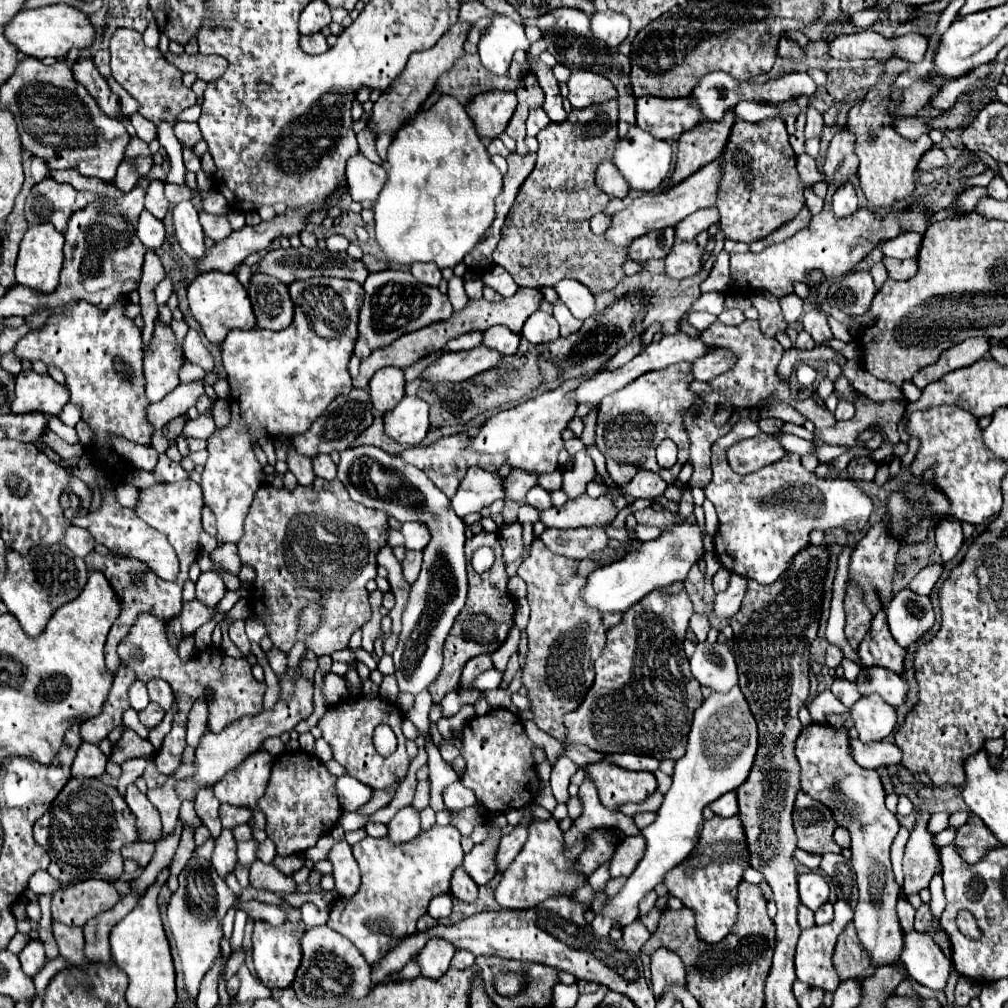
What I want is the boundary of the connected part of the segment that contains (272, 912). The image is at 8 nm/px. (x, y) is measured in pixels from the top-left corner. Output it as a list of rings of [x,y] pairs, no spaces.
[[[190,857],[186,867],[178,875],[180,887],[172,895],[168,903],[168,921],[170,929],[174,933],[174,941],[178,947],[178,955],[184,965],[184,981],[186,989],[196,997],[196,989],[204,977],[204,973],[212,967],[212,961],[216,959],[220,951],[220,939],[222,939],[222,917],[231,907],[239,907],[244,910],[251,919],[268,919],[272,925],[280,925],[284,921],[284,911],[278,905],[260,903],[256,900],[242,901],[236,893],[228,889],[224,879],[216,873],[212,863],[204,857]]]

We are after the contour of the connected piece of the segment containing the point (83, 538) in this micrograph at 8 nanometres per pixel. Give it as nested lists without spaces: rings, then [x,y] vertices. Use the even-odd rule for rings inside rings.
[[[70,527],[62,539],[62,543],[72,551],[76,553],[78,557],[86,557],[90,551],[94,551],[94,541],[92,541],[92,535],[82,529],[82,527]]]

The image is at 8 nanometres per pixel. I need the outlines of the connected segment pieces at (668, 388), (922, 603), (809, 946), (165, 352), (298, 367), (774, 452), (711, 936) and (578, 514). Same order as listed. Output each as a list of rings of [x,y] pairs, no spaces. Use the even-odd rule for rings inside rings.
[[[682,361],[660,371],[644,373],[636,381],[628,383],[628,387],[604,397],[598,409],[596,447],[606,457],[608,473],[614,479],[614,485],[626,485],[642,469],[656,471],[668,485],[676,483],[680,469],[688,461],[690,441],[682,419],[686,409],[696,399],[696,393],[690,391],[692,381],[692,363]],[[666,437],[670,437],[678,445],[678,461],[672,469],[662,469],[656,463],[656,445]]]
[[[902,589],[886,607],[886,617],[896,643],[910,647],[932,629],[936,613],[930,597]]]
[[[846,910],[851,915],[849,918],[843,918],[842,916],[836,916],[832,922],[822,925],[822,927],[810,927],[806,931],[800,933],[800,939],[798,939],[798,947],[796,947],[796,975],[802,983],[808,983],[808,985],[814,985],[814,987],[820,987],[824,991],[836,991],[840,979],[838,979],[838,973],[834,969],[834,963],[832,963],[832,955],[834,955],[834,947],[836,947],[836,939],[842,930],[849,924],[854,916],[854,911]]]
[[[154,321],[152,341],[142,349],[146,395],[152,403],[162,401],[178,383],[178,371],[186,363],[184,351],[176,341],[176,335],[168,323]]]
[[[316,277],[294,281],[290,285],[290,297],[294,301],[296,313],[290,327],[281,331],[256,328],[250,331],[233,329],[222,343],[222,361],[228,373],[228,383],[232,387],[230,397],[230,423],[212,433],[208,439],[208,461],[202,471],[202,495],[204,505],[216,515],[218,521],[218,543],[238,543],[244,533],[244,517],[252,503],[256,489],[260,489],[262,465],[256,461],[252,447],[260,437],[276,437],[280,433],[294,435],[304,433],[330,405],[332,399],[344,395],[352,389],[352,379],[348,373],[348,361],[354,351],[358,337],[358,313],[364,299],[364,289],[360,283],[350,279]]]
[[[760,433],[754,439],[746,439],[732,445],[728,449],[728,463],[736,473],[748,475],[766,465],[776,463],[784,453],[786,451],[778,442],[776,435]]]
[[[738,815],[734,817],[718,817],[704,821],[704,829],[700,833],[698,845],[692,849],[692,853],[676,865],[672,871],[666,873],[666,887],[668,891],[678,897],[688,909],[696,915],[696,933],[698,937],[708,943],[720,943],[734,927],[738,919],[738,885],[744,879],[744,871],[750,867],[748,857],[748,843],[746,833],[742,827],[742,821]]]
[[[586,493],[568,499],[562,507],[552,507],[546,511],[540,511],[540,519],[546,527],[556,529],[574,529],[574,527],[606,527],[614,521],[618,515],[618,509],[614,507],[612,497],[598,497],[592,499]]]

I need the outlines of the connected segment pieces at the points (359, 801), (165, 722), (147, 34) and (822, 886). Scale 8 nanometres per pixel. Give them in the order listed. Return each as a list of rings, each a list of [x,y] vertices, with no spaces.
[[[344,775],[344,777],[338,777],[336,781],[336,795],[340,799],[340,805],[346,809],[346,811],[356,811],[358,807],[366,805],[372,797],[372,789],[364,783],[360,783],[358,779],[350,777],[350,775]]]
[[[174,701],[172,707],[170,707],[170,711],[166,713],[166,717],[162,719],[162,723],[156,725],[156,727],[150,731],[150,743],[154,745],[154,755],[160,751],[160,747],[162,747],[162,739],[164,739],[166,733],[170,731],[170,727],[172,727],[172,719],[174,719],[176,713],[178,713],[178,707],[176,707],[176,701]]]
[[[150,23],[148,29],[144,31],[144,43],[148,47],[158,47],[158,39],[160,39],[160,31],[158,31],[156,23]]]
[[[814,871],[798,875],[798,891],[802,905],[806,905],[812,911],[816,911],[822,903],[828,901],[828,883],[822,875]]]

